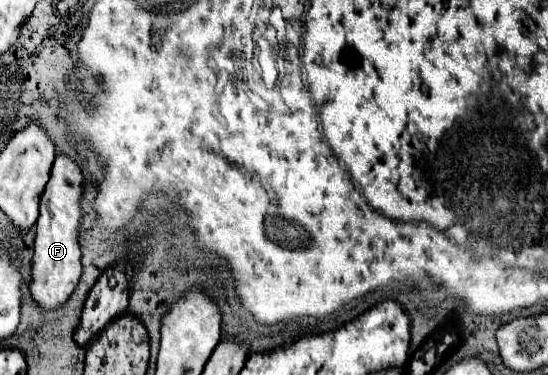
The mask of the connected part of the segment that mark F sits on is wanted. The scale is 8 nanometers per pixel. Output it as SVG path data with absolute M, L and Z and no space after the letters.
M58 155L50 173L50 181L42 193L40 201L40 217L36 221L36 239L34 239L34 255L32 255L32 279L30 279L30 297L32 301L44 309L58 309L68 301L72 291L76 289L82 265L80 265L80 245L78 245L78 227L80 227L80 199L82 199L82 171L80 167L66 155Z

